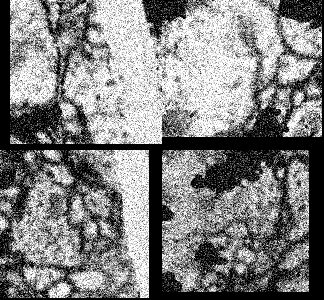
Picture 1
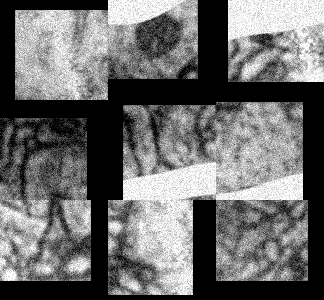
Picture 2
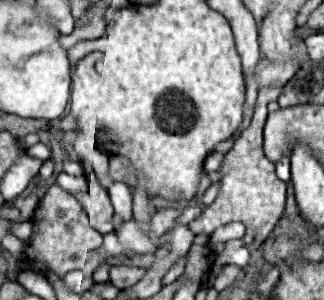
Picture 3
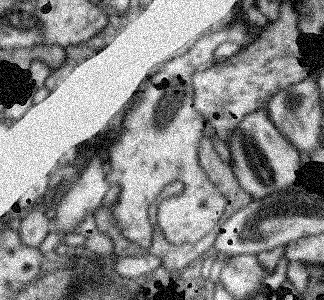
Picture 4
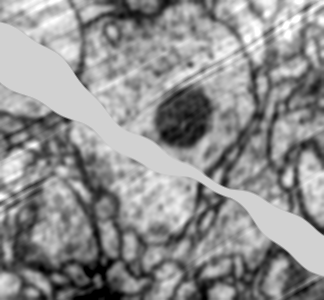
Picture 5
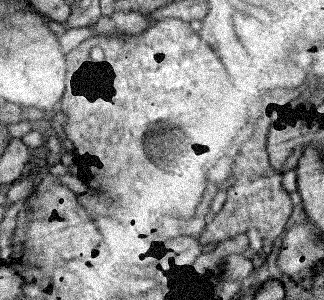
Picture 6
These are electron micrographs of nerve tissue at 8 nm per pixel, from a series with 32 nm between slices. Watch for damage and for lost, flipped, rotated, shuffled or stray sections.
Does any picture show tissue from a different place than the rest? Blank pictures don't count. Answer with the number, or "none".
4

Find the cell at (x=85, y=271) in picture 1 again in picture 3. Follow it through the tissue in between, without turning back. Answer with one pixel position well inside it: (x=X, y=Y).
(x=112, y=249)

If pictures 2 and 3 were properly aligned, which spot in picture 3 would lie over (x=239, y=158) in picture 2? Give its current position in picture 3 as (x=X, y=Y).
(x=160, y=57)

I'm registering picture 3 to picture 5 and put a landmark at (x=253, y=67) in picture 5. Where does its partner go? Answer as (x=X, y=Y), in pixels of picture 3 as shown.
(x=244, y=66)

